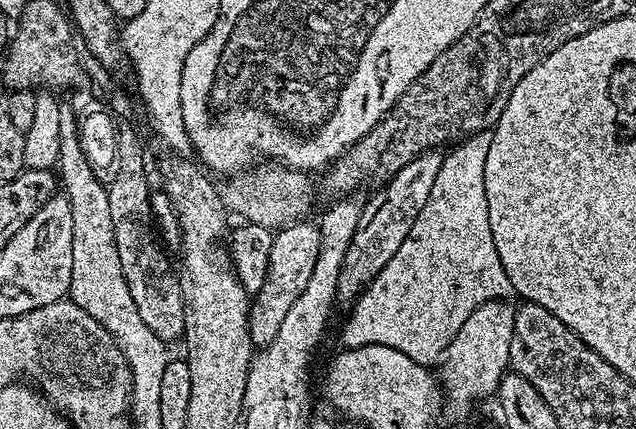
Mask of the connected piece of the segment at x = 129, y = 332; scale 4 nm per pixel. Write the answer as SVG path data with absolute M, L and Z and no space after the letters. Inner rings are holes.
M64 109L61 113L61 149L57 175L62 190L72 205L73 215L73 271L69 292L70 302L76 303L89 317L93 317L117 341L128 362L143 361L143 371L154 372L157 365L168 362L168 344L153 333L141 319L137 306L121 269L121 260L114 243L112 218L109 217L108 188L82 151L76 112Z

